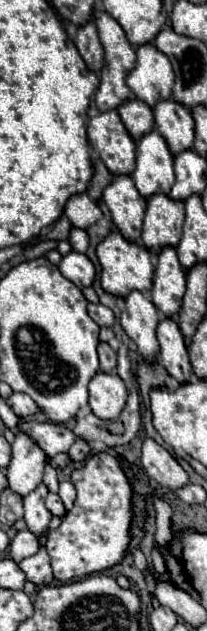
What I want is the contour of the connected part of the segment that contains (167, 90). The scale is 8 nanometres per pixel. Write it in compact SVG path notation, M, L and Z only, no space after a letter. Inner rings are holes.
M153 43L139 45L137 65L127 75L127 85L137 95L137 99L145 101L151 107L157 101L169 99L173 87L171 61Z

